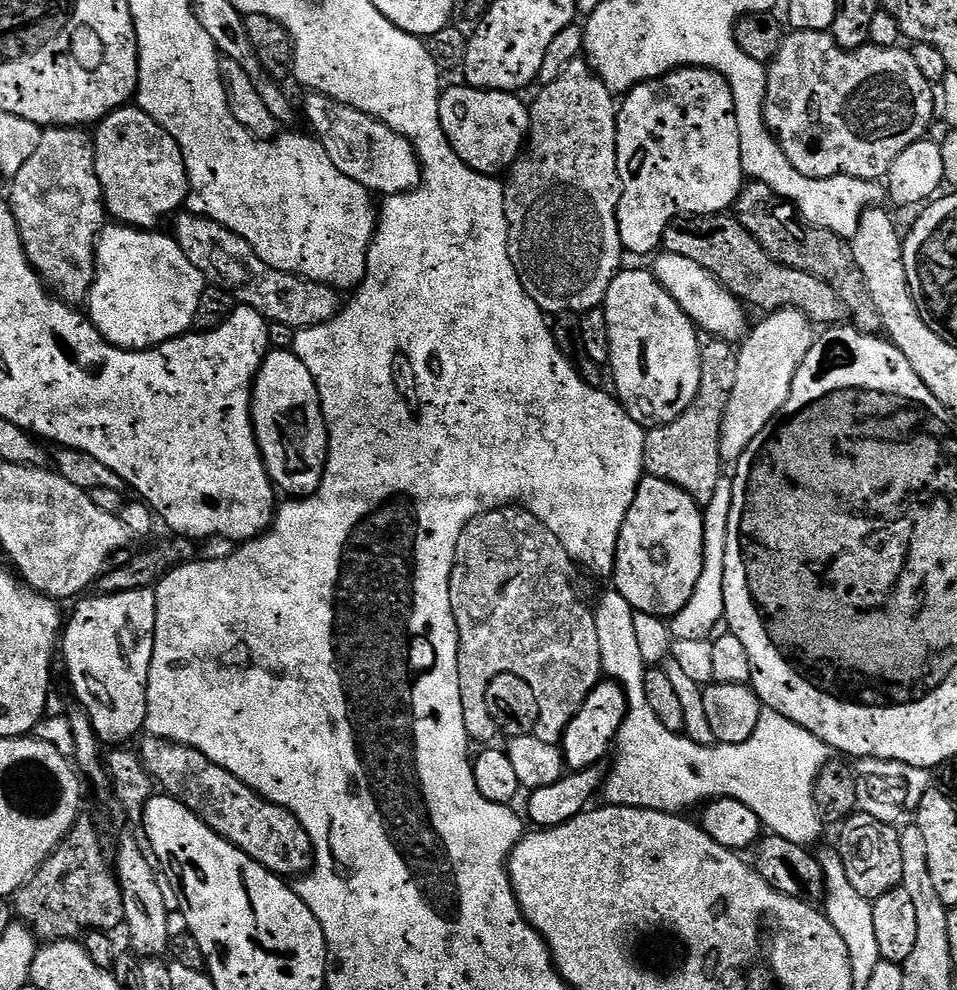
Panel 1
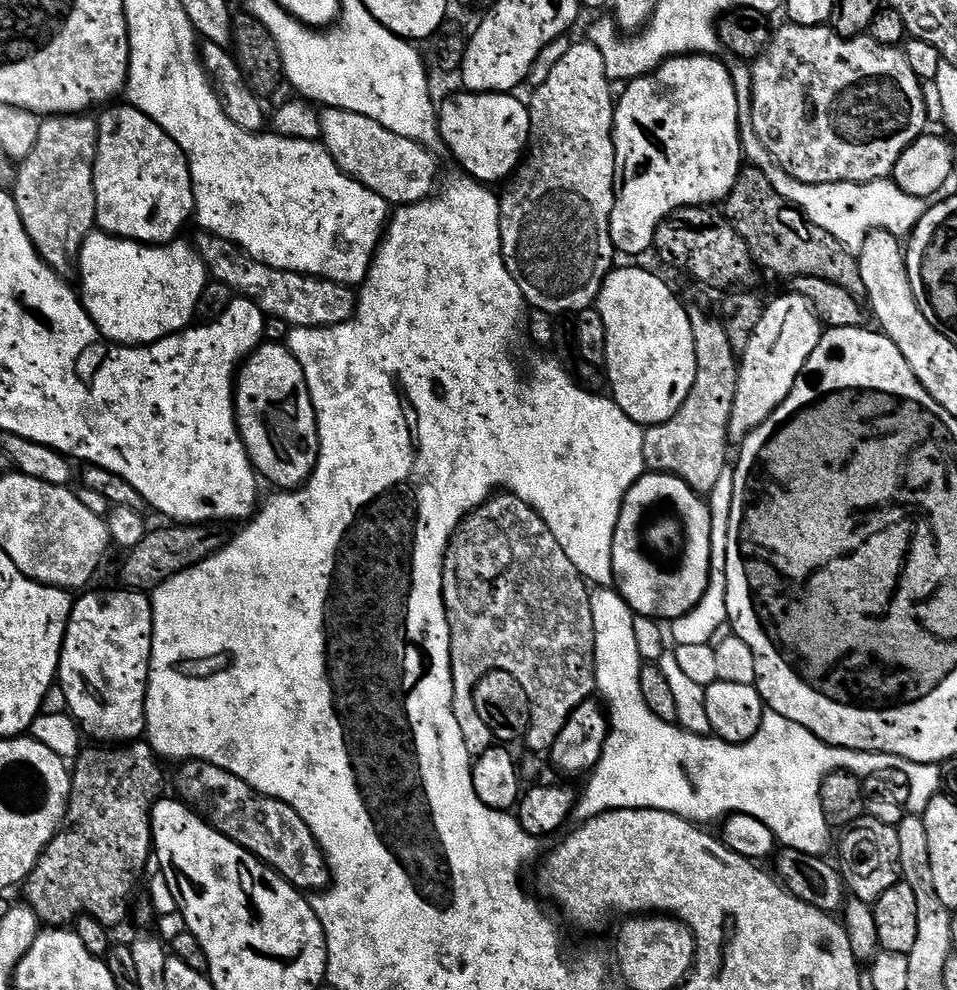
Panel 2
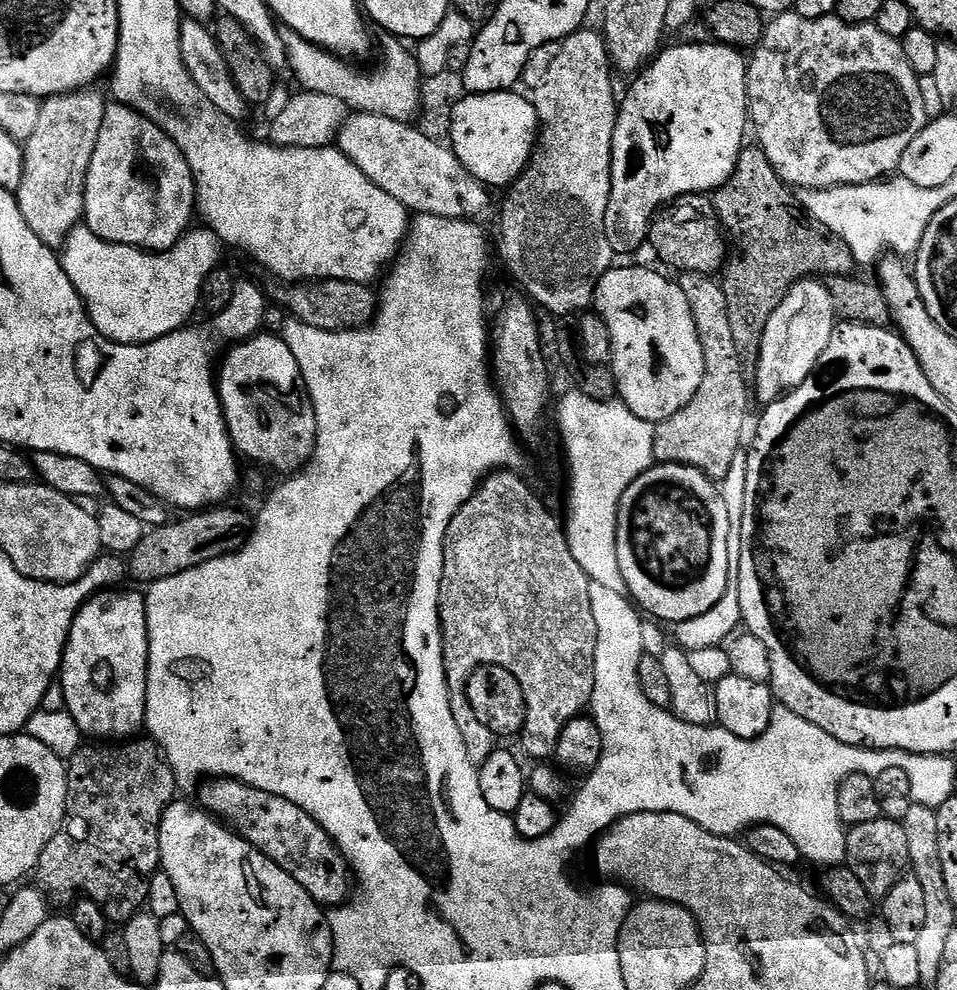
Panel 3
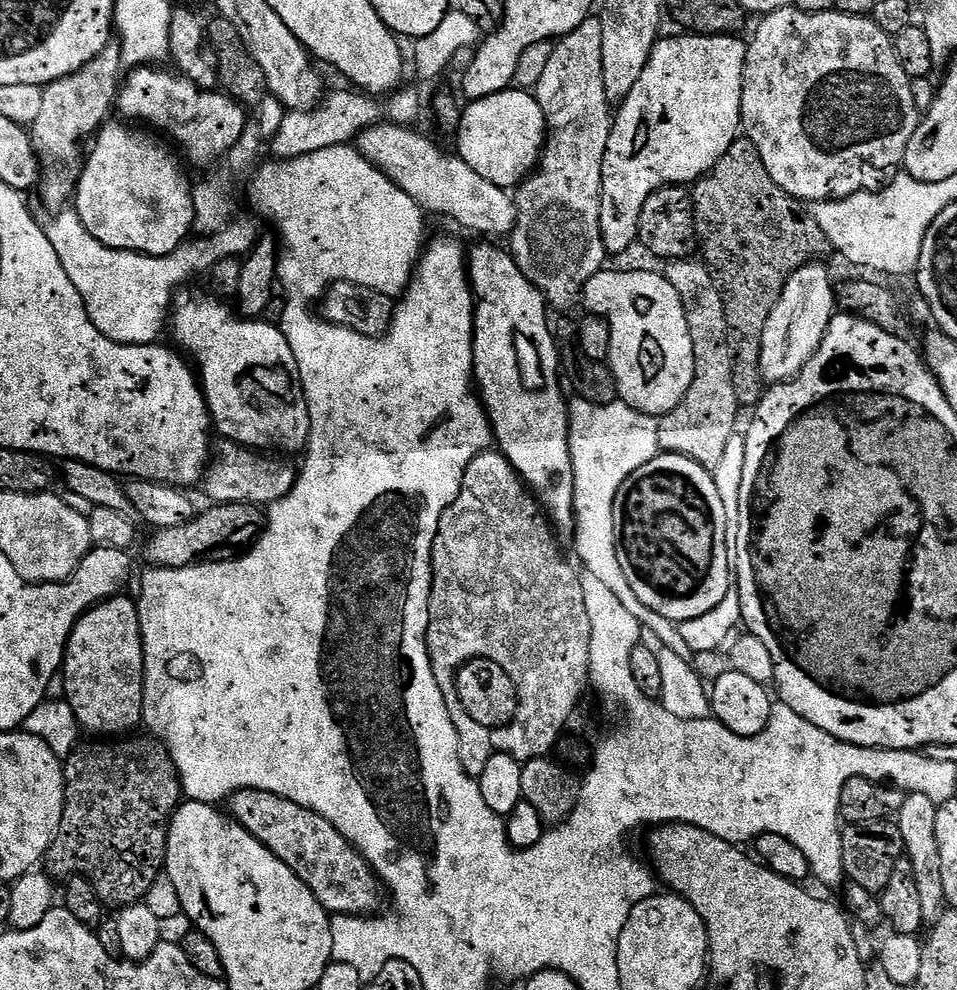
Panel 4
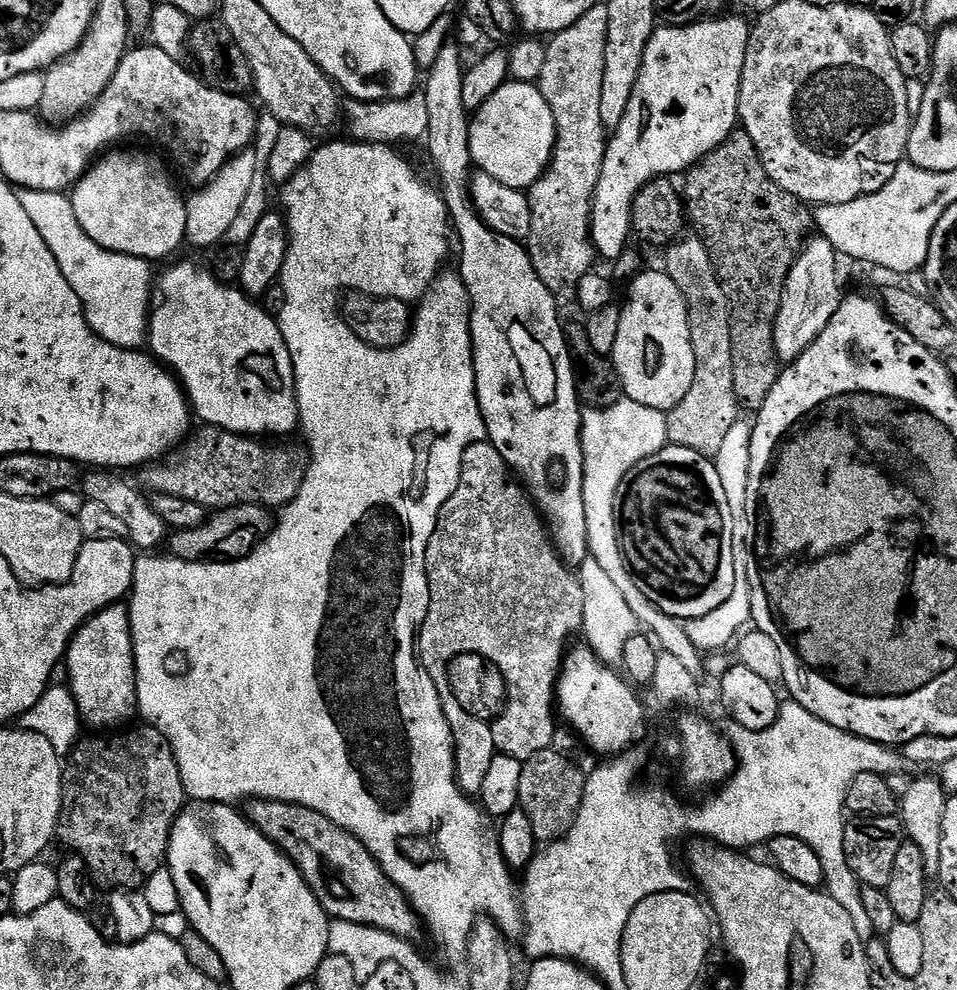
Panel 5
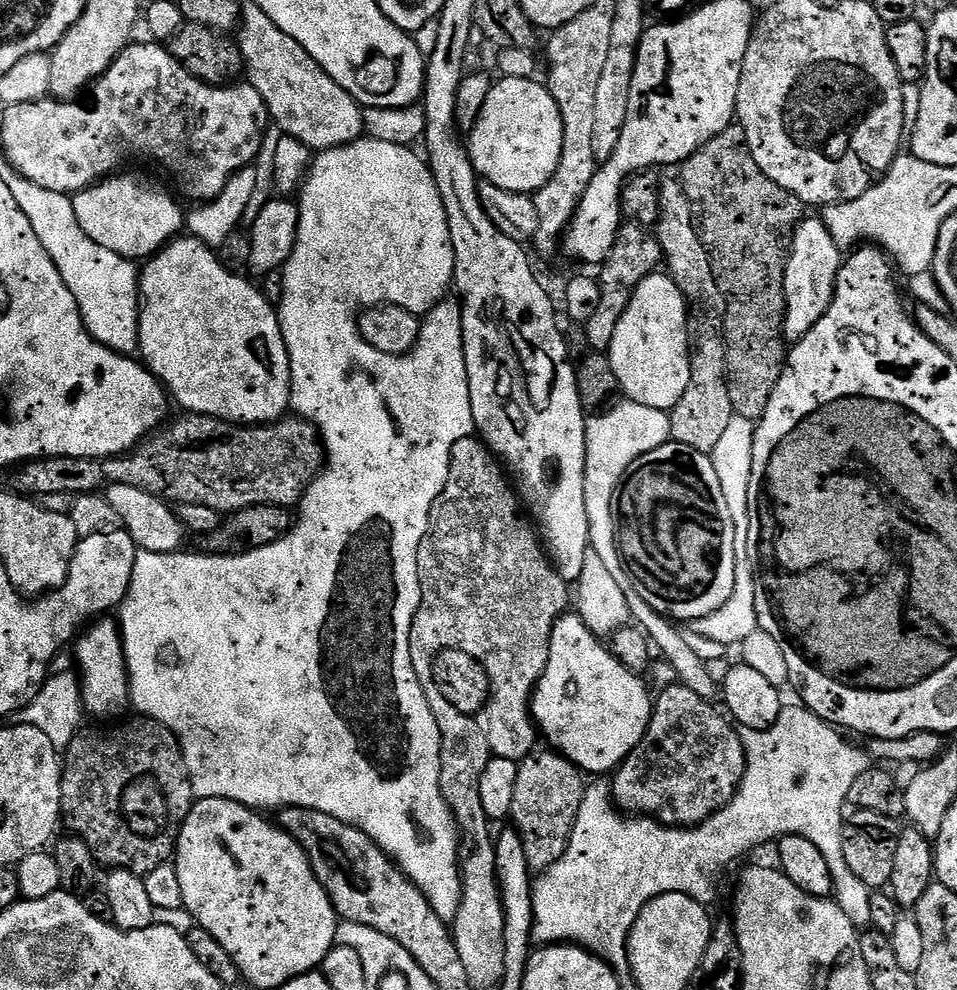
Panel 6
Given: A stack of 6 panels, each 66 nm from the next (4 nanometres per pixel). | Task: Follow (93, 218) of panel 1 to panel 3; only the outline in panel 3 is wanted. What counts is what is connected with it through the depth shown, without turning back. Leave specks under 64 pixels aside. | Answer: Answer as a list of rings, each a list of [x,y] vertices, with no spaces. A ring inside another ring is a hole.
[[[95,87],[82,88],[78,92],[64,92],[61,96],[47,97],[40,105],[38,126],[28,140],[23,141],[24,173],[18,190],[14,193],[18,206],[22,210],[22,218],[26,218],[26,226],[42,238],[48,248],[60,250],[68,235],[78,227],[84,218],[86,202],[86,176],[90,170],[90,162],[94,158],[94,146],[98,146],[98,134],[102,130],[102,118],[106,107],[106,96],[95,92]]]

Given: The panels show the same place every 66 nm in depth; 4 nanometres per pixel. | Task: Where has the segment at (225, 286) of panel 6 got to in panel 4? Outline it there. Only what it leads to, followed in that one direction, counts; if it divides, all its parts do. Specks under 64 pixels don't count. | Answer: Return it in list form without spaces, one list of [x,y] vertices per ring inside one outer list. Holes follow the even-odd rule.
[[[207,299],[188,300],[181,308],[179,305],[170,316],[170,336],[172,332],[176,339],[175,347],[187,353],[198,369],[198,379],[204,389],[204,401],[208,403],[213,429],[217,433],[220,431],[223,439],[233,440],[243,448],[271,450],[276,454],[303,453],[308,447],[312,427],[302,378],[298,374],[298,362],[294,362],[290,342],[286,342],[280,327],[270,325],[261,318],[238,318],[233,309],[232,313],[227,308],[228,304],[223,299]]]

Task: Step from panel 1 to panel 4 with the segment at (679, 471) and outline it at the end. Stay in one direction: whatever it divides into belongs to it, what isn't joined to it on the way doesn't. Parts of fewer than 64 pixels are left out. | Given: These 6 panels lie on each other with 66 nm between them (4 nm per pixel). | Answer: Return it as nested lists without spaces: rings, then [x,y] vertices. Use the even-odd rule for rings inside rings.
[[[699,259],[669,260],[663,267],[663,276],[670,282],[670,286],[674,286],[674,290],[678,290],[678,298],[682,298],[682,306],[686,310],[690,342],[694,342],[696,373],[682,402],[678,402],[678,406],[674,406],[674,410],[665,416],[659,417],[656,442],[663,451],[682,454],[711,470],[722,459],[726,442],[737,435],[736,415],[742,412],[742,406],[734,394],[732,344],[728,340],[726,306],[711,270]]]

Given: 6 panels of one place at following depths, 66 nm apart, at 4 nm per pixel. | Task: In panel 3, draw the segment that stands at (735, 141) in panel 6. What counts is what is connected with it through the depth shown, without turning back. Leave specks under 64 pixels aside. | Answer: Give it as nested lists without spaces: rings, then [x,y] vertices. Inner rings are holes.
[[[745,146],[740,151],[731,178],[714,193],[714,211],[731,247],[732,244],[736,247],[736,253],[727,257],[722,269],[722,287],[726,294],[726,314],[730,314],[730,331],[734,334],[734,346],[740,355],[740,363],[745,369],[752,370],[755,369],[760,352],[760,336],[764,333],[770,314],[774,314],[780,299],[798,281],[851,276],[857,271],[858,265],[842,238],[826,230],[826,226],[822,226],[802,210],[793,189],[780,179],[780,175],[774,170],[774,166],[770,166],[766,154],[759,146]]]

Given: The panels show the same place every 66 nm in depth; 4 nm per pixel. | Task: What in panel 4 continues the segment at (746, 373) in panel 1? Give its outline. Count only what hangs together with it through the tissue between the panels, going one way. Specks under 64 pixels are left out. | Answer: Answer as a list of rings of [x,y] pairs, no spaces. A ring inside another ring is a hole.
[[[813,262],[799,268],[786,282],[780,300],[774,306],[774,310],[770,310],[770,318],[766,318],[766,330],[762,330],[760,374],[769,385],[783,384],[786,380],[792,380],[804,369],[808,359],[819,350],[822,338],[826,334],[833,316],[837,315],[836,288],[822,265],[823,263]]]

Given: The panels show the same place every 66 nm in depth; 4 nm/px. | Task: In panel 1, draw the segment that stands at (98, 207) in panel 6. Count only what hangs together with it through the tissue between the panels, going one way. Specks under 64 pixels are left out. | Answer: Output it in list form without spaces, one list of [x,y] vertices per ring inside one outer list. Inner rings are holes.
[[[125,106],[114,110],[101,120],[94,128],[96,141],[96,173],[102,186],[104,206],[107,215],[113,221],[127,224],[130,228],[156,230],[160,223],[169,216],[175,217],[185,207],[189,186],[186,162],[182,158],[182,150],[174,138],[150,114],[146,114],[138,106]]]

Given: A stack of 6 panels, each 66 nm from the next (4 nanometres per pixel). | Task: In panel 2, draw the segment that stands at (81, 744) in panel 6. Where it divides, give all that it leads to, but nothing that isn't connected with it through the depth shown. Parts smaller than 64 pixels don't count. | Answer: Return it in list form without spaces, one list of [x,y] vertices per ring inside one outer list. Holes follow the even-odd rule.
[[[147,742],[94,747],[98,748],[85,747],[76,757],[68,815],[22,885],[23,899],[38,914],[44,926],[68,926],[78,916],[93,916],[108,929],[115,929],[115,924],[122,923],[128,916],[132,891],[136,888],[136,872],[142,871],[148,860],[150,864],[154,852],[152,808],[161,799],[160,787],[164,784],[164,772],[160,769],[161,761],[156,752]]]

